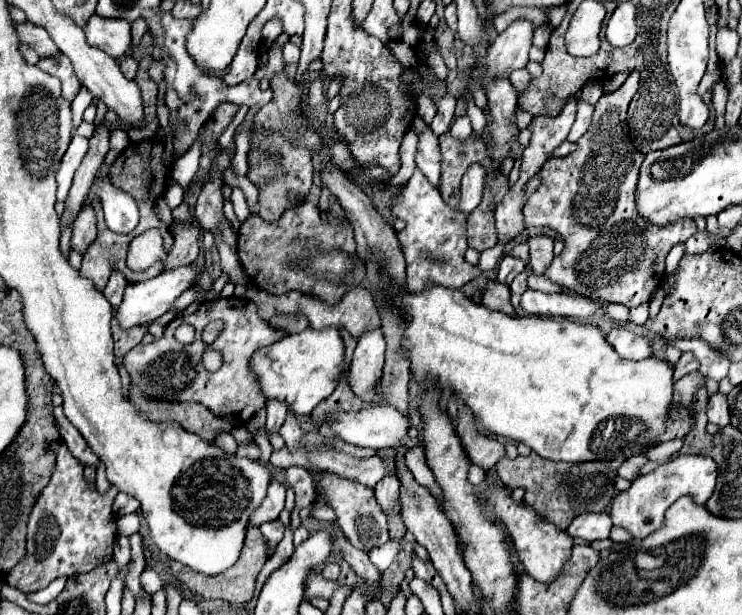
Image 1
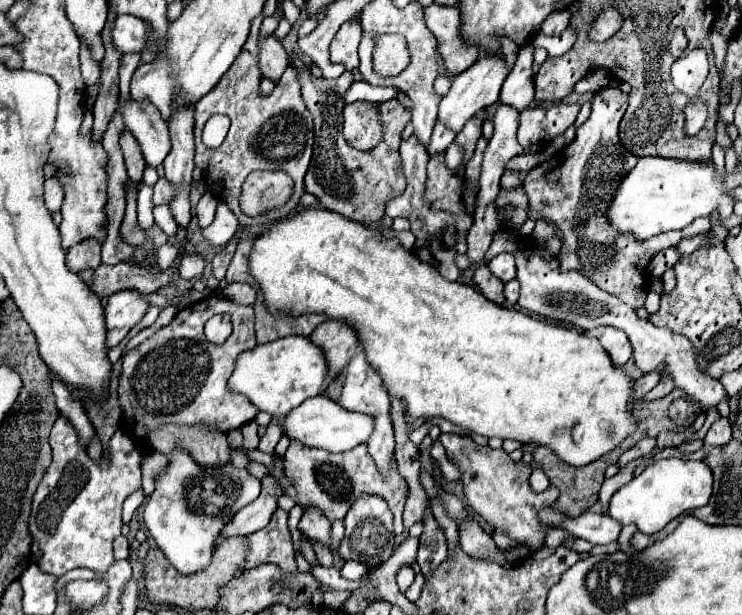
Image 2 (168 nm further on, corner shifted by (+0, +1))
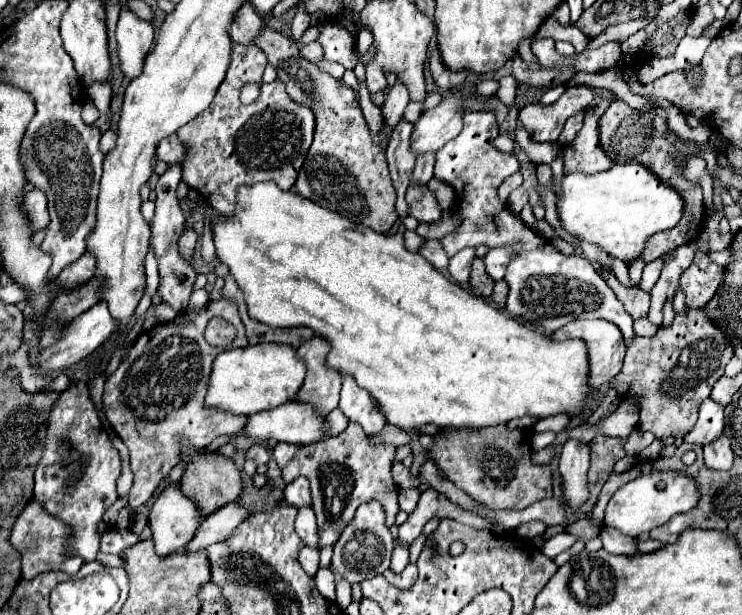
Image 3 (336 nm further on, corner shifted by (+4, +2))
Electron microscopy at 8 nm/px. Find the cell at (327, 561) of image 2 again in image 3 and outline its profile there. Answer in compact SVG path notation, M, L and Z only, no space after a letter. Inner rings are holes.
M300 508L298 518L296 518L296 532L300 540L310 546L310 548L320 548L318 542L318 526L316 526L316 516L312 508Z

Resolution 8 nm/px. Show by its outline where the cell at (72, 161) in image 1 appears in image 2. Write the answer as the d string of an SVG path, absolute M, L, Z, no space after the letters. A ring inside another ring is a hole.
M56 177L46 179L46 183L44 183L44 203L46 203L46 207L48 207L50 213L60 211L62 197L64 197L64 193L62 193L62 187L60 187L58 179Z

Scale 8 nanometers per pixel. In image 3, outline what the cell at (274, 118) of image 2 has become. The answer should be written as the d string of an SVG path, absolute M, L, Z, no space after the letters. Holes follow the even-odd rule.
M234 44L230 68L212 104L176 132L178 138L186 144L182 180L190 188L198 190L216 210L216 214L222 216L234 216L238 186L252 186L256 182L274 180L280 190L288 192L294 186L298 170L304 164L306 152L312 144L314 112L290 100L282 80L260 84L264 66L264 52L258 46ZM250 82L260 84L260 96L252 104L242 104L240 90Z

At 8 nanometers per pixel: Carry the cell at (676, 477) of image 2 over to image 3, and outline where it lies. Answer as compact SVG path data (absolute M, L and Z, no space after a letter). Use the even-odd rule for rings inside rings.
M652 470L648 474L638 476L636 480L624 484L620 490L614 492L606 506L604 524L618 528L620 532L638 538L642 532L650 532L666 524L674 514L692 510L700 500L700 488L692 476L680 470Z

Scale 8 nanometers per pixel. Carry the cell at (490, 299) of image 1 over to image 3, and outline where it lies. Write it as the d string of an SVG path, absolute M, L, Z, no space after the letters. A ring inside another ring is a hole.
M480 258L474 260L472 264L472 274L470 274L470 288L476 296L488 298L492 294L494 288L494 280L488 276L488 272L484 270L484 262Z

